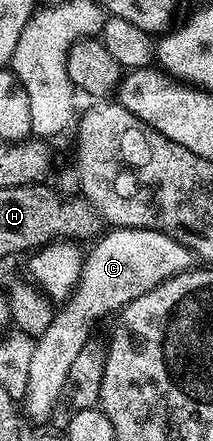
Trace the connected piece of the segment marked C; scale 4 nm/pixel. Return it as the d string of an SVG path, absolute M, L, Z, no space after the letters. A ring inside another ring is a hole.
M113 227L111 230L105 231L104 235L91 245L91 248L92 253L89 251L84 260L84 272L80 275L80 285L76 287L75 292L67 301L66 307L68 309L65 312L53 315L50 326L46 326L46 330L41 336L35 337L33 354L31 355L29 386L22 402L22 408L27 419L28 416L32 420L48 420L51 418L56 403L61 403L64 395L70 366L74 362L74 358L78 358L82 346L89 343L91 336L88 335L92 332L92 323L95 320L119 313L120 309L126 307L130 302L150 294L150 290L162 286L162 282L189 271L193 267L192 260L194 261L194 254L185 244L162 234L158 230L146 230L145 228Z

